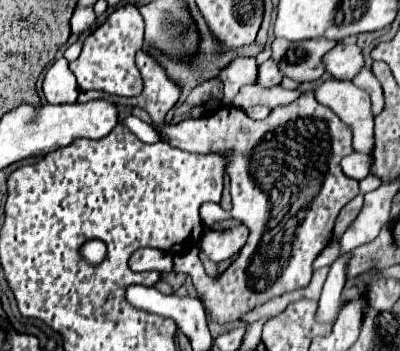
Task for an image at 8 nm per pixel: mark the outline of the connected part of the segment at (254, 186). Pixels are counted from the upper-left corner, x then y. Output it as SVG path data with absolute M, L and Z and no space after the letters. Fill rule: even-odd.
M143 49L137 51L137 65L145 81L145 89L137 97L125 99L120 96L110 96L102 91L85 91L79 93L77 103L85 103L89 99L106 98L116 105L130 104L133 107L141 107L149 111L151 119L157 123L161 139L177 149L189 151L189 153L219 153L227 157L227 175L231 179L231 197L233 197L233 209L231 217L247 225L249 229L249 239L245 247L239 251L235 261L229 265L229 269L217 277L211 279L204 273L204 267L198 258L199 248L194 247L185 255L175 255L173 257L173 269L177 273L187 273L193 277L193 285L197 293L203 299L203 305L211 309L213 321L219 323L233 323L239 321L241 315L247 311L267 303L271 297L279 297L287 291L295 291L305 287L311 281L313 275L313 261L317 255L325 249L325 245L331 241L333 235L333 225L339 215L339 211L359 195L359 183L345 177L341 171L339 161L345 155L353 153L351 147L351 131L347 125L325 105L317 103L313 93L307 91L303 93L297 101L285 107L277 107L269 113L267 119L263 121L253 121L249 119L241 109L237 107L223 107L213 113L207 113L207 117L195 119L195 121L181 121L177 125L166 124L164 112L168 104L175 104L181 94L181 89L175 81L165 73L165 69ZM303 223L313 223L313 233L303 233Z

